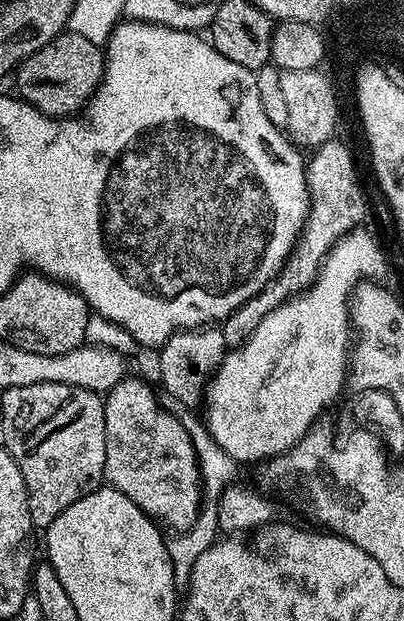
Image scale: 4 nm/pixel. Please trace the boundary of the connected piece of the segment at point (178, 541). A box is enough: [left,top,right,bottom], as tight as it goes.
[161,394,239,587]

